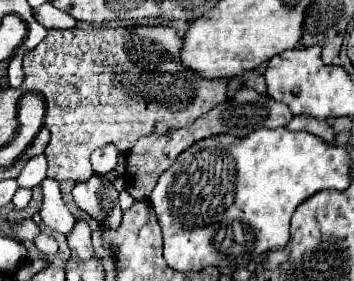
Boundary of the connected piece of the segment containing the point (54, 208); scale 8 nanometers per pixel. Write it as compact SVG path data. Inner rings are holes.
M45 179L45 183L41 187L43 187L43 209L41 209L43 223L49 229L67 237L67 233L71 233L71 229L75 225L75 217L71 215L71 211L63 203L59 181L57 179Z

